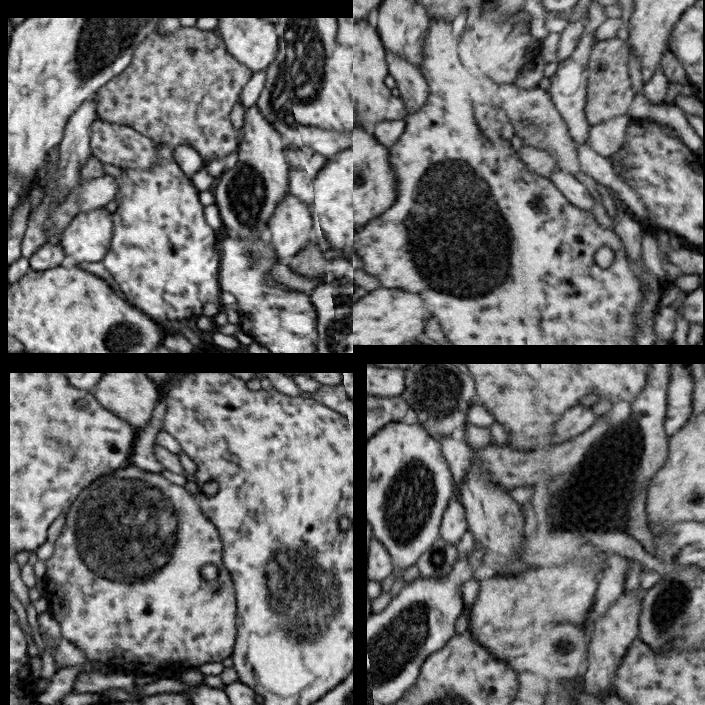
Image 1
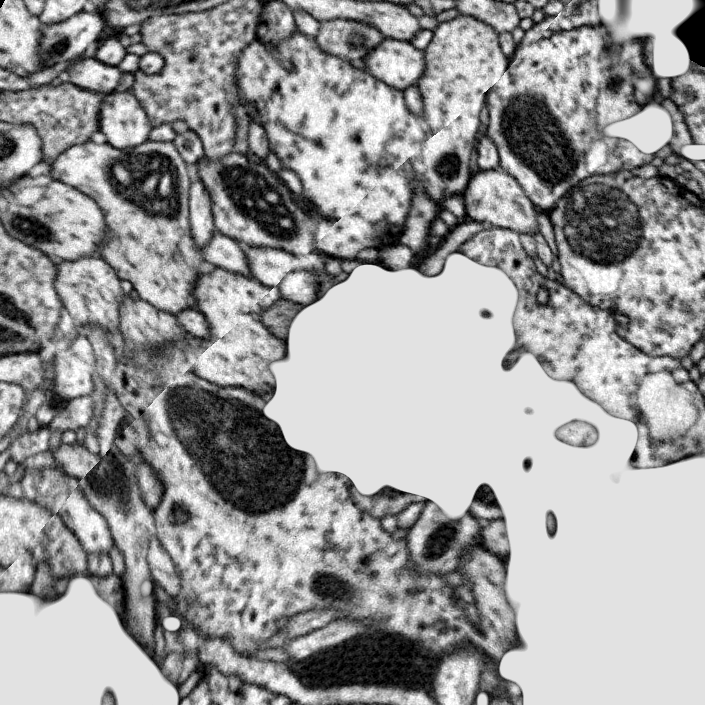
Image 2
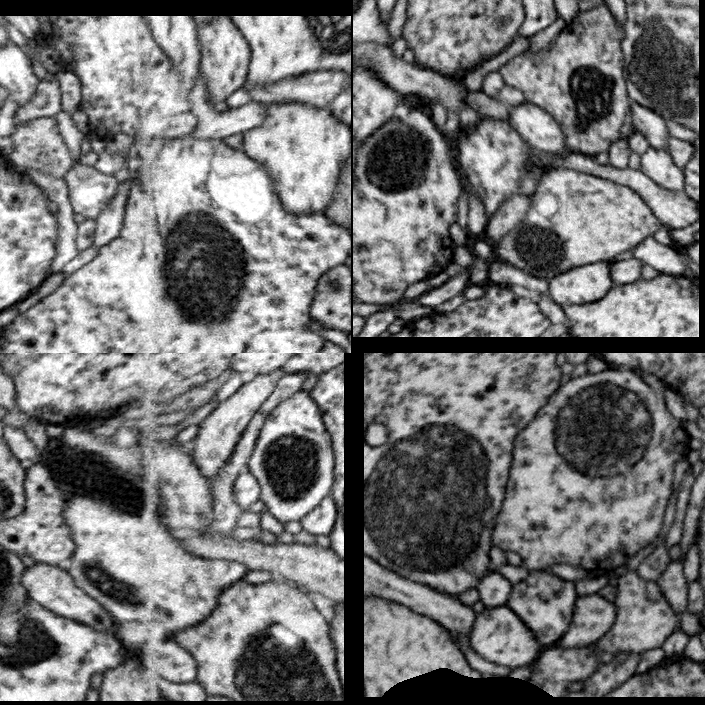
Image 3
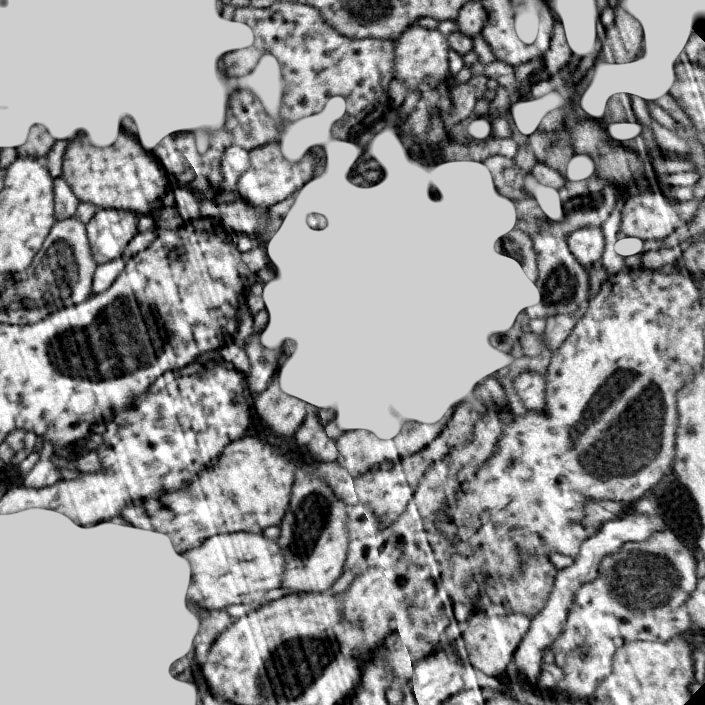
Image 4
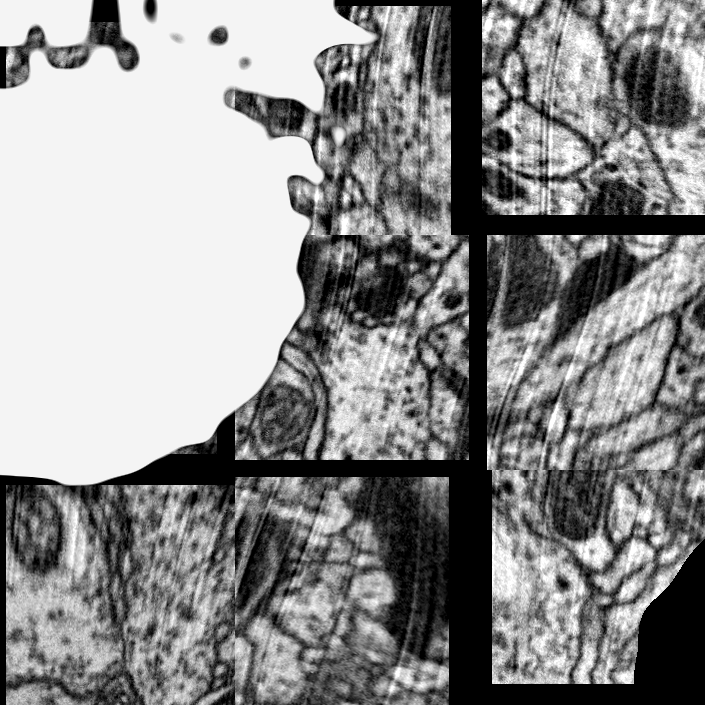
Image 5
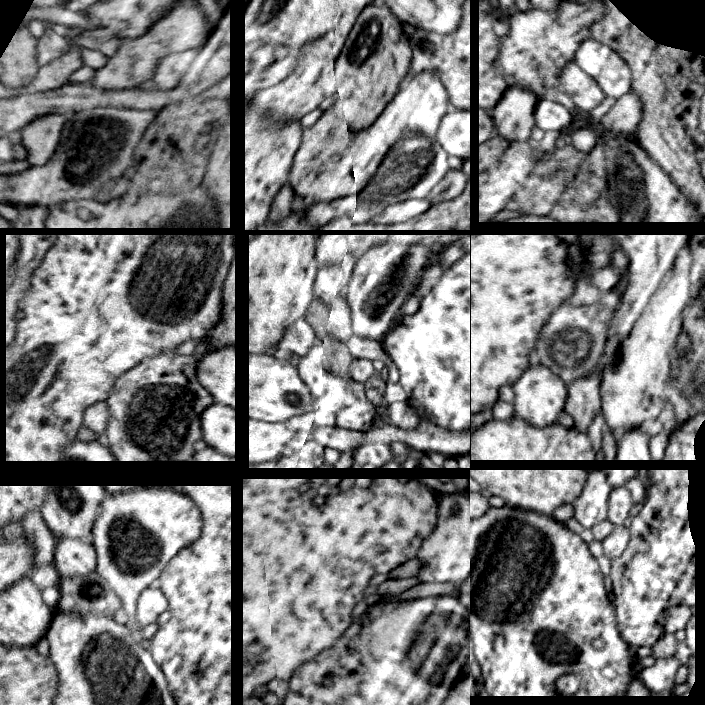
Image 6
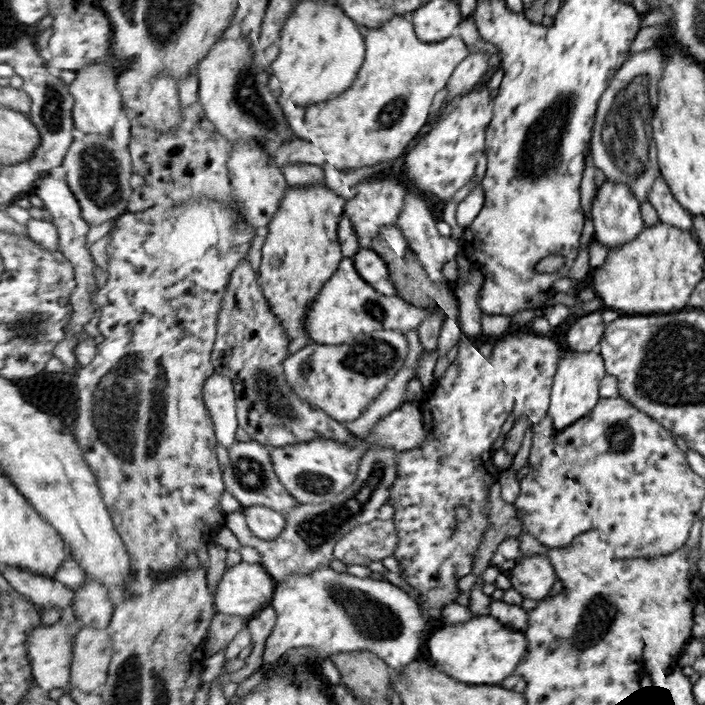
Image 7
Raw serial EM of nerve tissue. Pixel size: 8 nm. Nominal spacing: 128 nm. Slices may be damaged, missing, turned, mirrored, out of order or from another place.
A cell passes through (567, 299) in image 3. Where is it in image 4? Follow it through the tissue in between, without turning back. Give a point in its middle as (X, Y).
(276, 170)

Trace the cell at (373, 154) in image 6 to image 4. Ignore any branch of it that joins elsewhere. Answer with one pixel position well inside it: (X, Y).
(248, 488)

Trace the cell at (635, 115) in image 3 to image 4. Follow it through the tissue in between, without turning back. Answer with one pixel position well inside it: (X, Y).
(35, 137)

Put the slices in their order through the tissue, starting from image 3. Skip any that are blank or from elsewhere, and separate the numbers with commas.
3, 1, 2, 6, 5, 7, 4

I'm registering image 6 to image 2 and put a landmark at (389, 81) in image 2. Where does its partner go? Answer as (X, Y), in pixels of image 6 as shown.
(517, 376)

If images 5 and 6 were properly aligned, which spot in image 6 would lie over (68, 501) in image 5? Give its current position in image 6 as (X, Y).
(430, 610)

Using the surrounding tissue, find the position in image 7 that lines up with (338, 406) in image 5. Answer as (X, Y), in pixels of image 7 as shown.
(569, 123)

